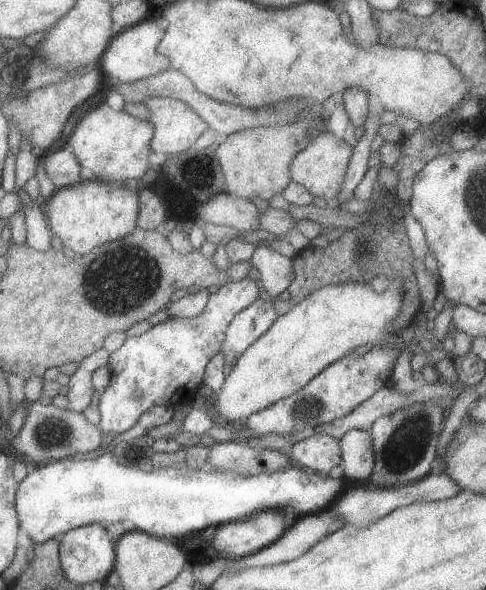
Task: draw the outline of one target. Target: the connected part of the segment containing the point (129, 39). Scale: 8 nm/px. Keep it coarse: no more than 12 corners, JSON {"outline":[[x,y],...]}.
{"outline":[[145,20],[118,32],[100,66],[133,83],[173,68],[159,51],[167,27]]}

